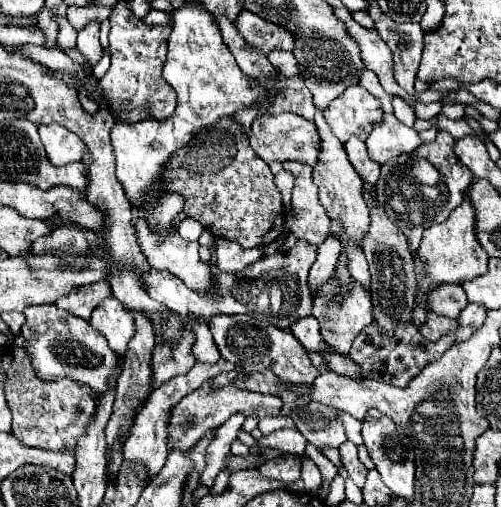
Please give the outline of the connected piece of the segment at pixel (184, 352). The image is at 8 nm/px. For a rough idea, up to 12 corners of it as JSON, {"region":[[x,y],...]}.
{"region":[[193,331],[175,347],[157,341],[151,353],[153,387],[185,375],[195,365]]}

